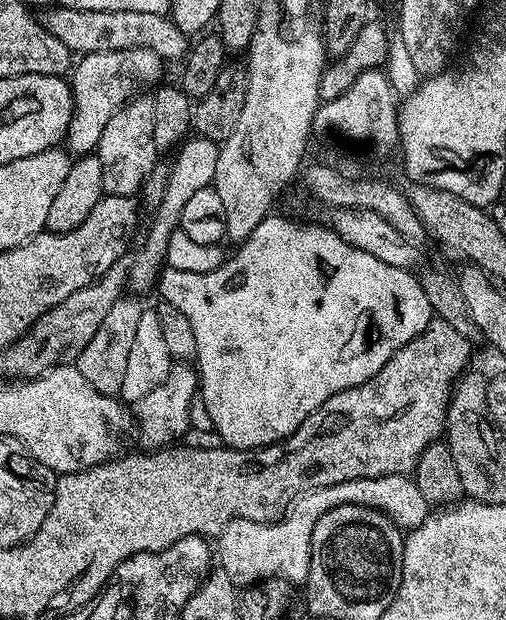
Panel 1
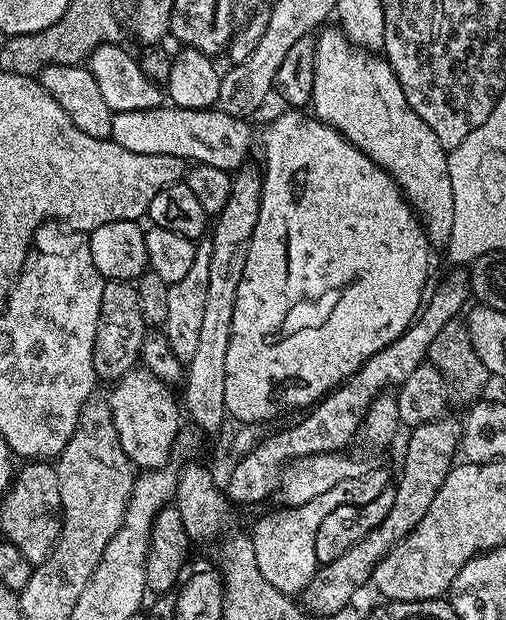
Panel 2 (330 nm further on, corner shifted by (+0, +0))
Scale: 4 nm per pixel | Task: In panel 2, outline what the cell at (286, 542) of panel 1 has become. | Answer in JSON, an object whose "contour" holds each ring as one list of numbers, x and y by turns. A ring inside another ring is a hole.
{"contour":[[369,467,362,478,346,478,346,482,338,482,326,494,318,494,318,498,310,498,302,506,293,508,285,507,285,512,276,512,265,520,257,522,250,528,250,535,254,542,254,558,258,558,258,570,262,570,262,578,274,586,274,590,285,592,287,596,295,597,303,592,304,587,314,578,317,570,316,555,314,554,314,538,318,535,318,526,330,510,338,510,338,506,351,504,364,504,368,500,378,498,382,490,390,487,390,476,384,468]]}

